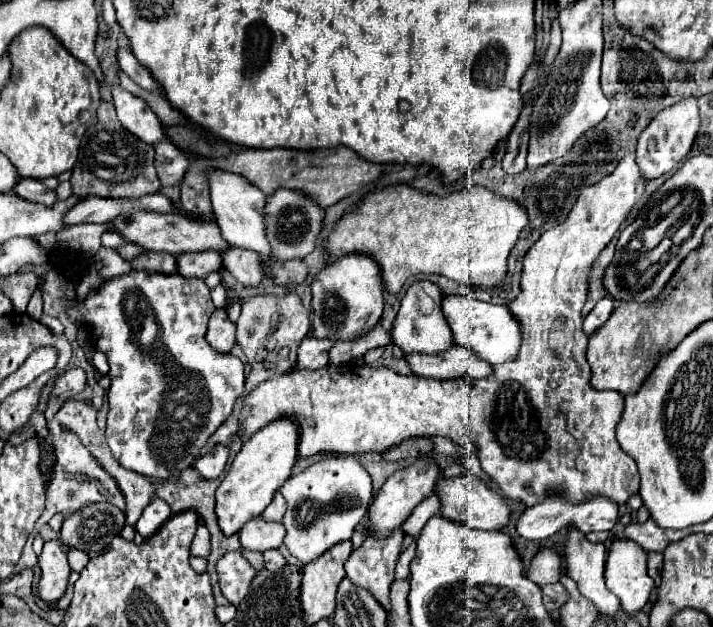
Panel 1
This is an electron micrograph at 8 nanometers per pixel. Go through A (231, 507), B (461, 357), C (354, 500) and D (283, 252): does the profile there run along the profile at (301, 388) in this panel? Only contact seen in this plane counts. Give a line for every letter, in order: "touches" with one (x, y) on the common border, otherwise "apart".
A: touches (279, 419)
B: touches (453, 378)
C: touches (346, 454)
D: apart

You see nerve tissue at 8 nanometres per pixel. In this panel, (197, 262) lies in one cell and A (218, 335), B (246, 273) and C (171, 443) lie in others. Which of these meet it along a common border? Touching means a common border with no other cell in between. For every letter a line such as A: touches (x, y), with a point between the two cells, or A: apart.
A: apart
B: touches (221, 260)
C: touches (189, 276)

